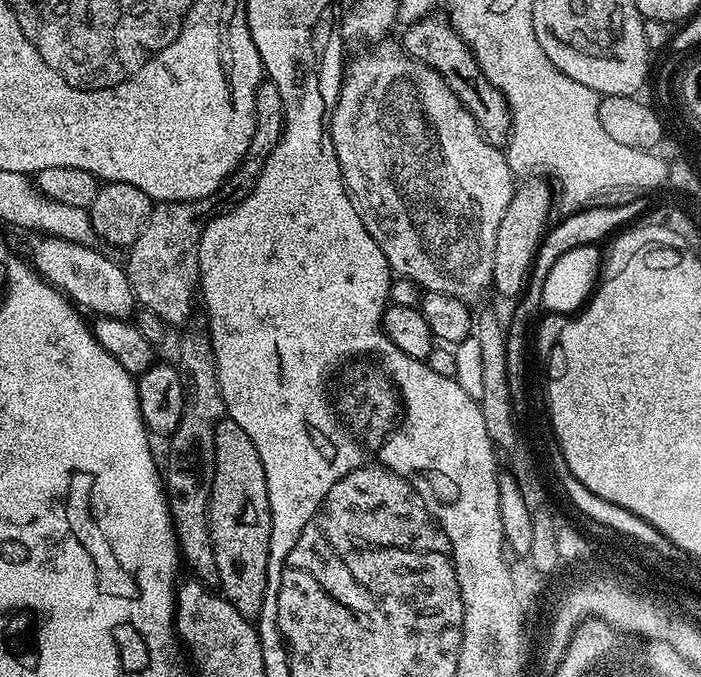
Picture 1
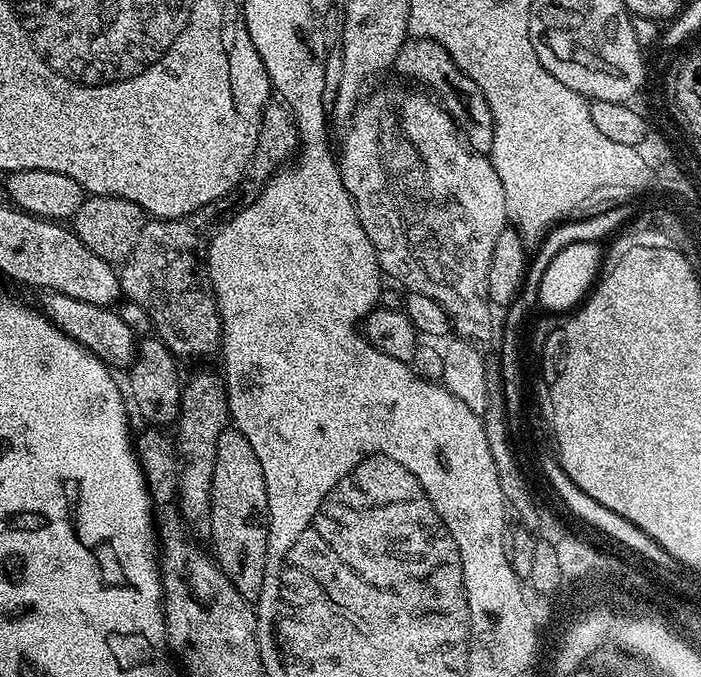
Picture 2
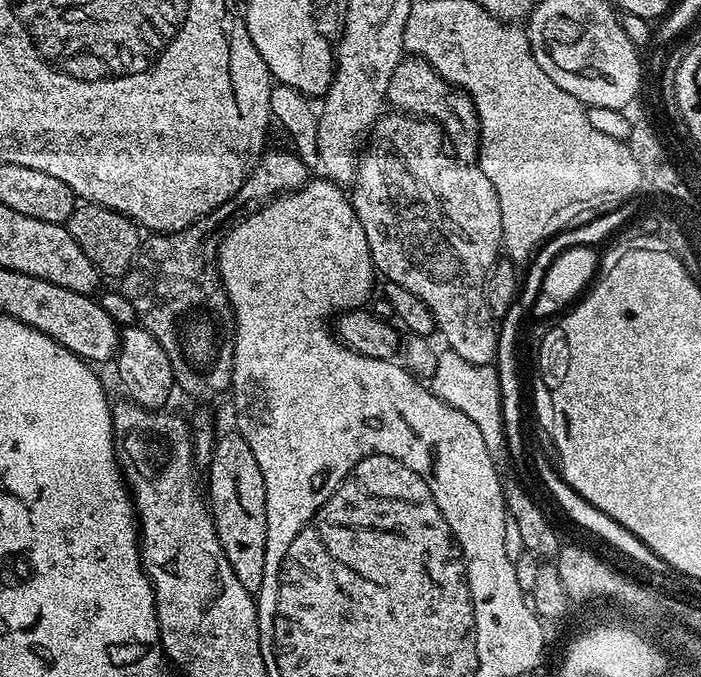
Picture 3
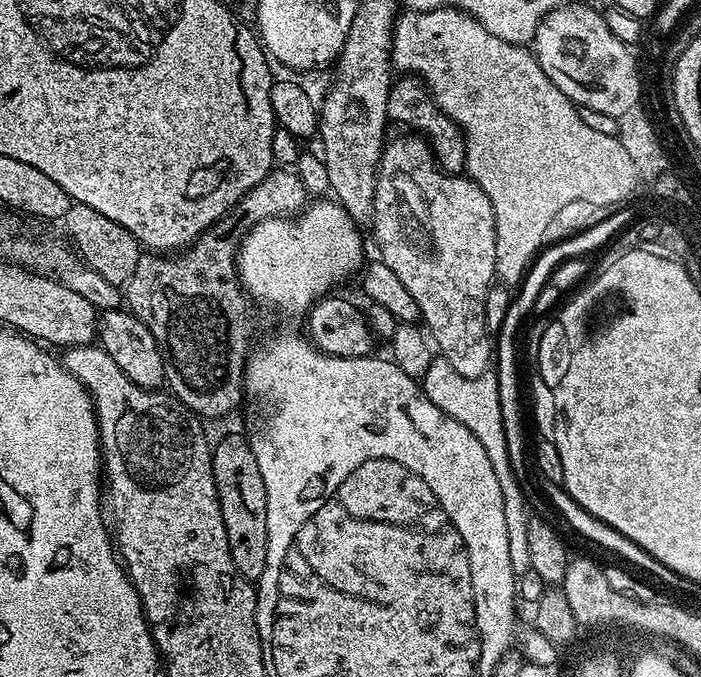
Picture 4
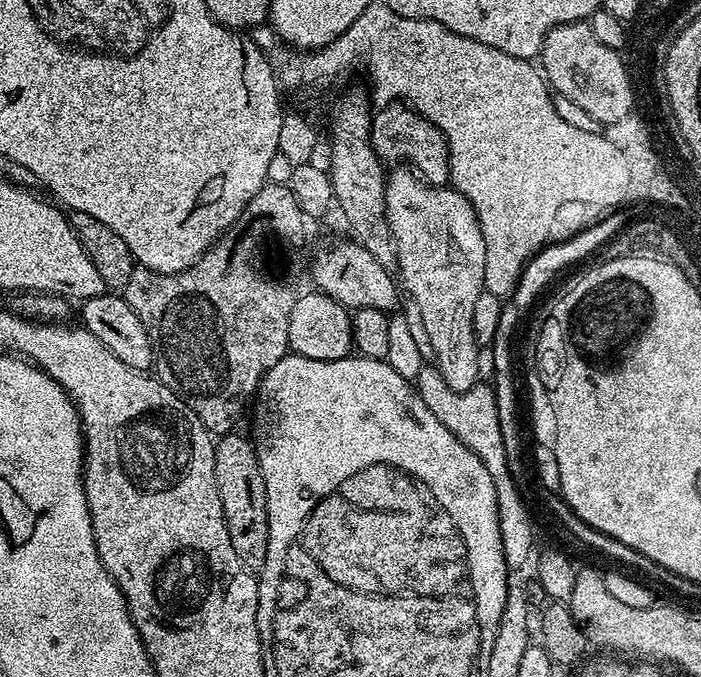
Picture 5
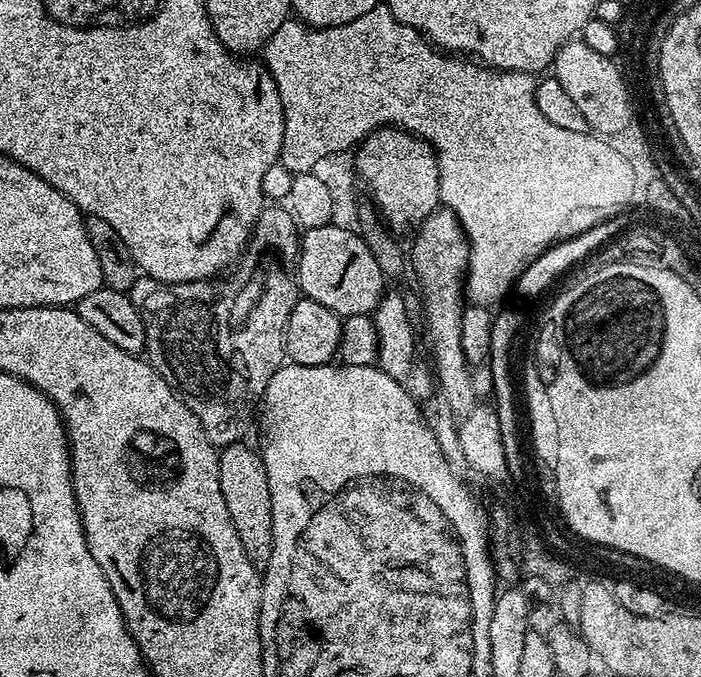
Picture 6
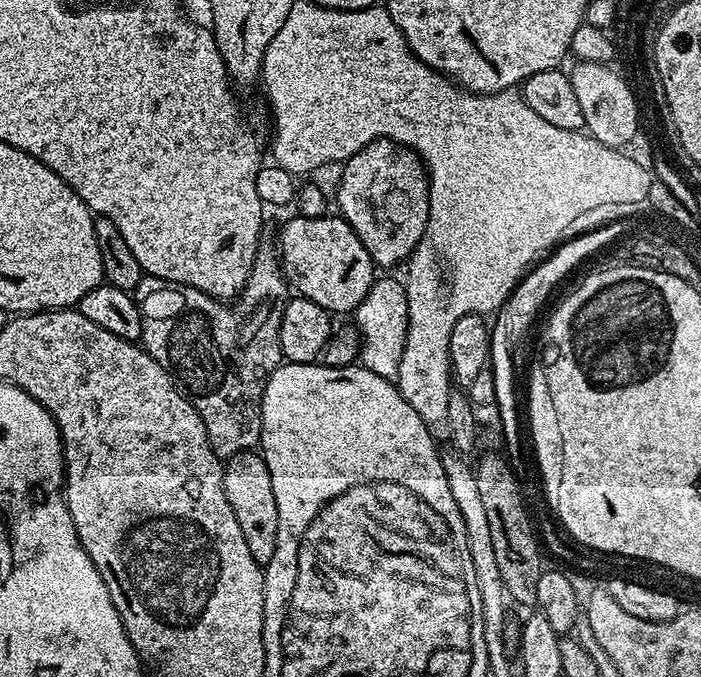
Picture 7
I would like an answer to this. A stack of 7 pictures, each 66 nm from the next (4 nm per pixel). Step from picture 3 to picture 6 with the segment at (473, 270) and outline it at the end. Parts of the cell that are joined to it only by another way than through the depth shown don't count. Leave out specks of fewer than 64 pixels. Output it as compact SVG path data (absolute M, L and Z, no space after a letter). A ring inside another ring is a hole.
M441 207L415 229L410 250L410 268L420 279L420 292L424 295L424 320L428 323L428 336L432 339L432 356L436 359L434 380L438 390L447 397L448 405L456 417L468 416L478 405L476 384L472 381L473 365L462 350L462 316L466 307L466 280L468 275L468 237L455 212Z

